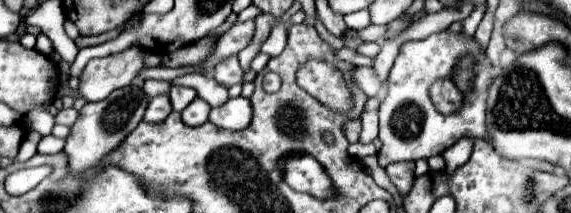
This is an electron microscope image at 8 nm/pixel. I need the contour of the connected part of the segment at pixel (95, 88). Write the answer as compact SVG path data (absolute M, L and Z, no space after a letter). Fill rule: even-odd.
M128 48L106 58L94 58L80 74L78 96L86 102L100 102L110 92L132 84L138 72L146 68L142 54L140 48Z

